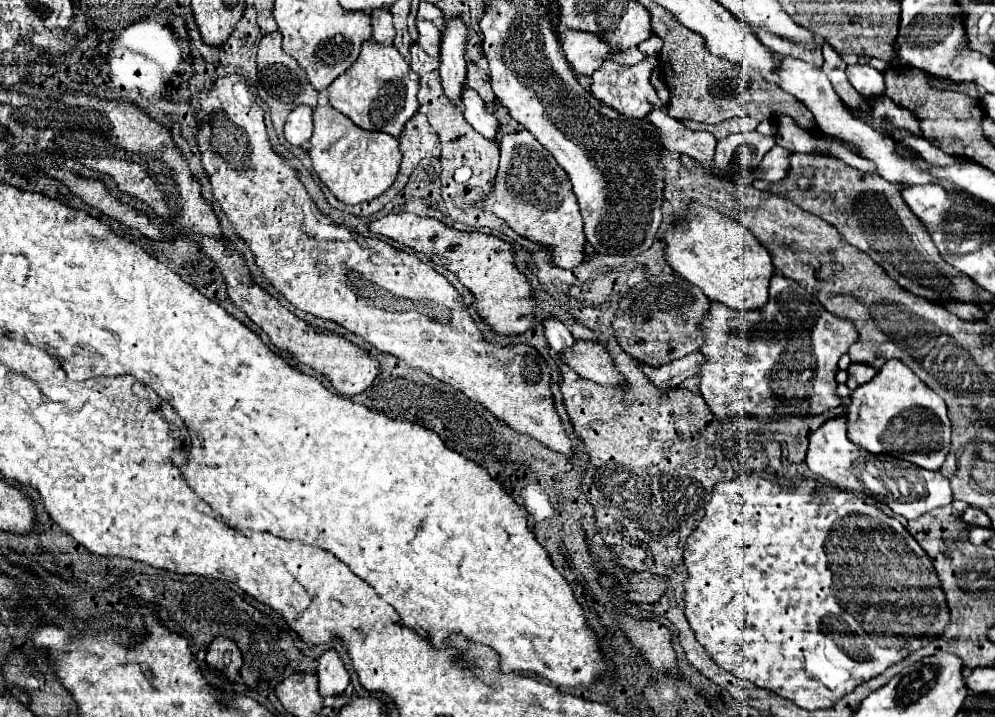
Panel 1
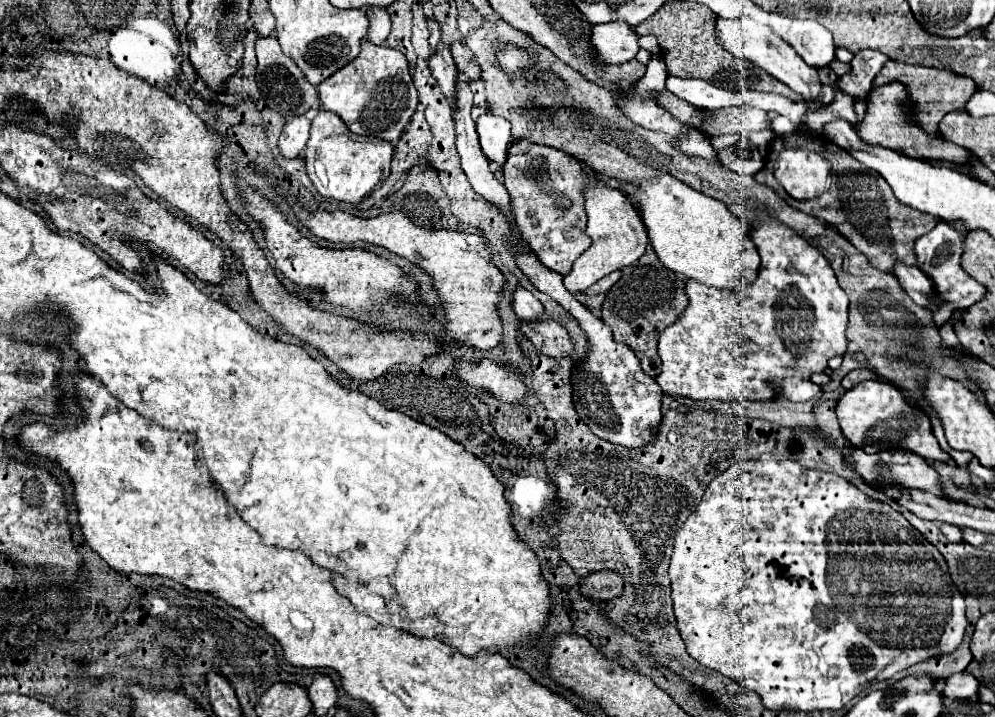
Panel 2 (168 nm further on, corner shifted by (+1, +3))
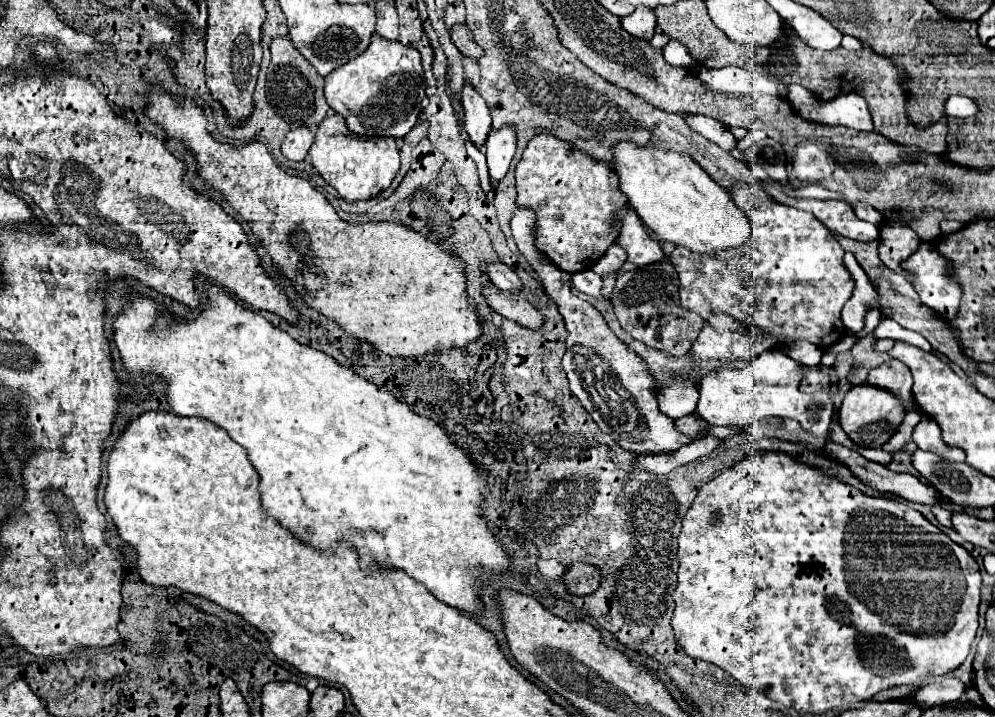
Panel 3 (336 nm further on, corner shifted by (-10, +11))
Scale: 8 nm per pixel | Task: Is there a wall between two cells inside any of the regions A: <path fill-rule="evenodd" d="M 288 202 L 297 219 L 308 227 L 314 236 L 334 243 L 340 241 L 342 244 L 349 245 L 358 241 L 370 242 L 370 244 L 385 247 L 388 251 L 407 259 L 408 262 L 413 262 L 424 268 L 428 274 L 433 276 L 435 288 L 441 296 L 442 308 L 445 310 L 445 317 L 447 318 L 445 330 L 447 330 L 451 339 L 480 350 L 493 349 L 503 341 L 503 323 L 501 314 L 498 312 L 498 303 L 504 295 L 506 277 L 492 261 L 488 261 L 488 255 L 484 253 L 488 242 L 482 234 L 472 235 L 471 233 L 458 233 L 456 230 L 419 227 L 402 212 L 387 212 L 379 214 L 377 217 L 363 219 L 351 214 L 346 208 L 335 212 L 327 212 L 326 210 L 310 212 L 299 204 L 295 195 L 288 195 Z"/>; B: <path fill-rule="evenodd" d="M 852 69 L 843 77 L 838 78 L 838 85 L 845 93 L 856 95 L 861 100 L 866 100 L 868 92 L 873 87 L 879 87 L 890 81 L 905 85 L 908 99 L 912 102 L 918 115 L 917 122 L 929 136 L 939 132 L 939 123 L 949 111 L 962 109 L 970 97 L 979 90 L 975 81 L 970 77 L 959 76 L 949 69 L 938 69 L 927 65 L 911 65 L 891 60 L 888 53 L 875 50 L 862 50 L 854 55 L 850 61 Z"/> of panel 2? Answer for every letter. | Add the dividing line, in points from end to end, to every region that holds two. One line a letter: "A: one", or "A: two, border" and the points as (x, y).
A: one
B: two, border (891, 60), (888, 60), (873, 77), (873, 86)

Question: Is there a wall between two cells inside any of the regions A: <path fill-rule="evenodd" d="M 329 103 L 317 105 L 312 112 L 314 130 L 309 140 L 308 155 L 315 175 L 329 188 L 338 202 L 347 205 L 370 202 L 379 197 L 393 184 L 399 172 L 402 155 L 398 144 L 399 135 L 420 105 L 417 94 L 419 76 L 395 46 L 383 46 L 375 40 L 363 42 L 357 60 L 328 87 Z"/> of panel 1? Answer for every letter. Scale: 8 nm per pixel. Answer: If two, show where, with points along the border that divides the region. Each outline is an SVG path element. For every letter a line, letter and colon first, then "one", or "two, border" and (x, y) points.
A: two, border (328, 104), (347, 115), (363, 129), (384, 131), (397, 139)

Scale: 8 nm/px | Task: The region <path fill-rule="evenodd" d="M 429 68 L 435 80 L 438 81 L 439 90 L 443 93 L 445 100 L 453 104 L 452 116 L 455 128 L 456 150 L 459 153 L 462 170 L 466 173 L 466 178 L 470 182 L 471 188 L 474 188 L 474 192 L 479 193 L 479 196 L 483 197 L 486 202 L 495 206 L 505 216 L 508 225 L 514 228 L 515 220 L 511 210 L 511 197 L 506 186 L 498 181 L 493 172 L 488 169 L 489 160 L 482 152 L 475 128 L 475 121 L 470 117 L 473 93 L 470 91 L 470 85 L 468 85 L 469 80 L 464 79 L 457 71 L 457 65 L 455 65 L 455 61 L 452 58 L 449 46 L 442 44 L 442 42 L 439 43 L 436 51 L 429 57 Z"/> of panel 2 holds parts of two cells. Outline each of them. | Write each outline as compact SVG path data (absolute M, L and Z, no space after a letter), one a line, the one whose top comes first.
M439 43L436 51L429 57L429 68L435 80L438 81L439 90L447 102L453 103L457 96L457 78L460 76L457 65L452 58L449 46Z
M462 75L457 78L457 96L453 104L453 122L455 128L455 144L457 153L461 160L461 166L466 178L471 184L471 188L474 188L475 193L479 193L479 196L483 197L486 202L489 202L492 206L495 206L504 216L510 227L514 228L515 220L511 210L511 197L500 181L498 181L493 172L488 169L489 160L482 152L482 148L479 144L479 138L475 128L475 121L472 119L470 110L473 105L473 93L470 91L469 80L464 79Z

